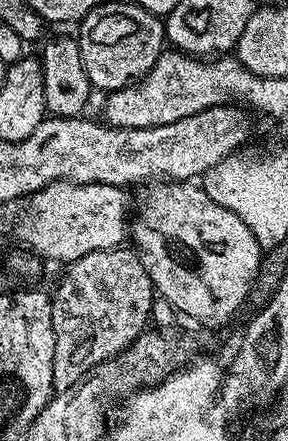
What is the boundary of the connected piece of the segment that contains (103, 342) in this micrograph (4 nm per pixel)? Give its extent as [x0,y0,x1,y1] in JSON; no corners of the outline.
[51,248,155,391]

